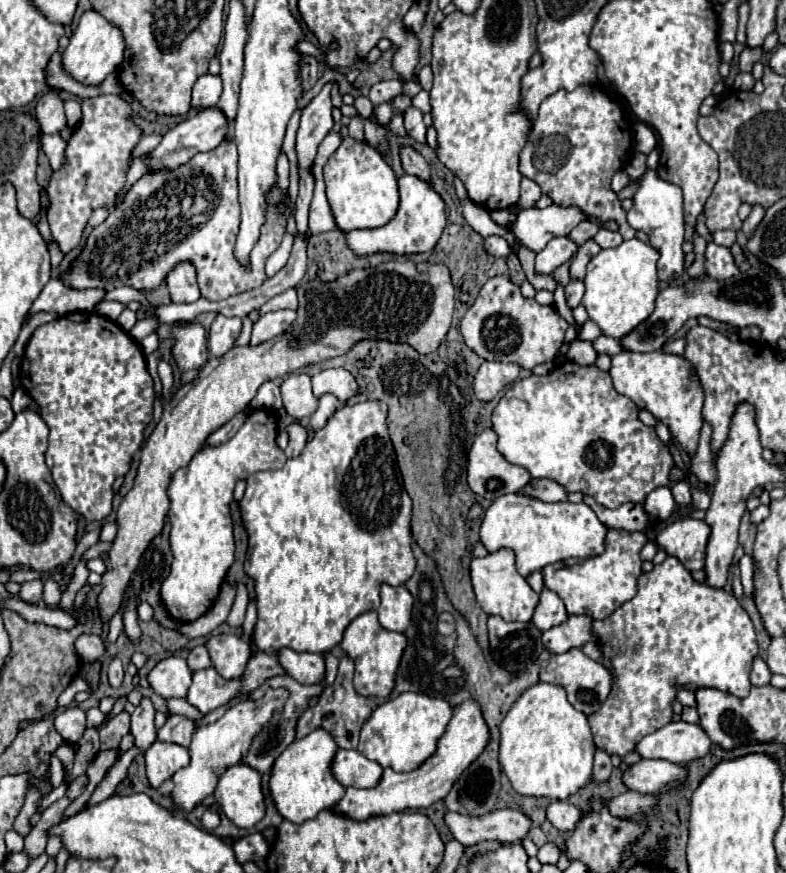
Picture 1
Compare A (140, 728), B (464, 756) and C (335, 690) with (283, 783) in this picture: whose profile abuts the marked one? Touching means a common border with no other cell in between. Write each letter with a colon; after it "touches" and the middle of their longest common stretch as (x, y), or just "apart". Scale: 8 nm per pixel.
A: apart
B: touches (339, 798)
C: touches (325, 731)

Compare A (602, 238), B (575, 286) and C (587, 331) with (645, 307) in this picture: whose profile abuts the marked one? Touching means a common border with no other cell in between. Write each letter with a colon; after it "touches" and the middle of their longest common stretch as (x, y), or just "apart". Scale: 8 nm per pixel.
A: touches (613, 247)
B: touches (584, 290)
C: touches (597, 324)

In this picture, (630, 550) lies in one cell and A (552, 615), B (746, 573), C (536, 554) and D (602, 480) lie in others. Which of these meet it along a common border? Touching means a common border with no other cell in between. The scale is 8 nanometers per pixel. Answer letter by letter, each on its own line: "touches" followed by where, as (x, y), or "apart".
A: touches (559, 597)
B: apart
C: touches (600, 553)
D: apart

